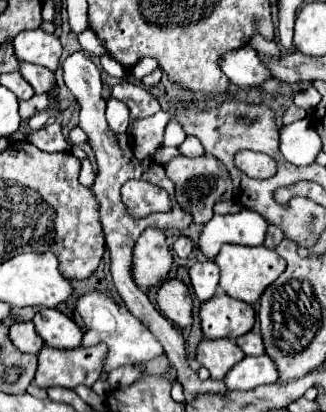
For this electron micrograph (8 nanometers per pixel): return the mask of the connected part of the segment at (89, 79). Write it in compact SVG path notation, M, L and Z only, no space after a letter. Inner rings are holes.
M76 51L72 55L66 57L66 61L62 63L62 71L64 71L64 83L70 89L70 93L76 97L76 101L80 103L80 127L84 129L84 133L88 135L88 143L96 155L96 163L98 163L98 175L96 181L92 185L94 195L100 201L100 221L102 221L102 229L106 235L106 245L110 249L110 273L114 277L114 285L120 293L120 297L124 299L128 311L140 319L142 323L146 323L146 327L158 337L158 341L164 347L164 353L168 357L168 361L174 365L174 369L178 371L178 381L180 385L194 393L194 395L204 395L204 393L224 393L224 381L200 381L198 373L194 373L188 367L186 361L186 349L184 349L184 337L182 333L170 323L166 321L166 317L154 309L154 305L148 301L148 295L138 289L138 285L134 285L134 279L130 277L130 257L132 257L132 247L134 241L138 239L138 235L146 229L146 227L156 227L156 229L176 229L176 231L184 231L190 223L192 223L192 215L186 213L174 199L174 183L166 177L166 171L160 163L156 163L154 159L138 159L132 151L132 141L128 135L116 135L112 133L112 129L106 123L104 117L104 109L106 109L106 101L102 99L102 81L100 81L100 69L90 61L90 57L84 51ZM130 179L146 179L162 189L168 191L170 199L172 199L172 213L154 213L154 215L146 215L142 219L134 219L132 215L128 215L126 205L120 199L120 187L130 181Z

